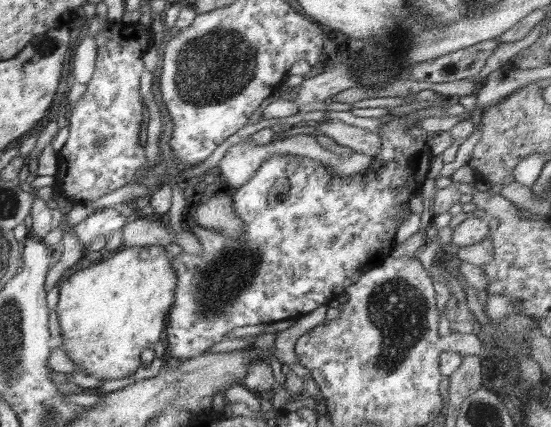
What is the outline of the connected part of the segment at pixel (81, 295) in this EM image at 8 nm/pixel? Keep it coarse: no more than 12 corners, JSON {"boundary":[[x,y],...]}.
{"boundary":[[125,247],[60,281],[68,357],[133,376],[163,337],[166,247]]}

